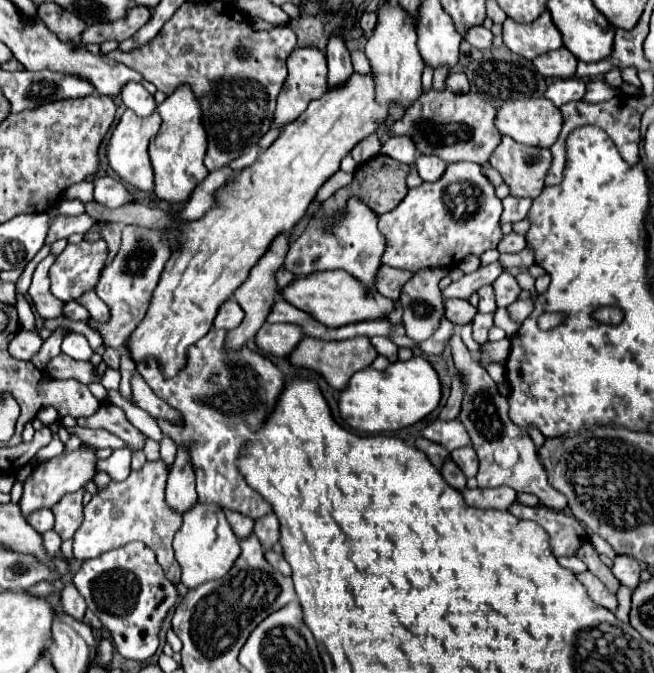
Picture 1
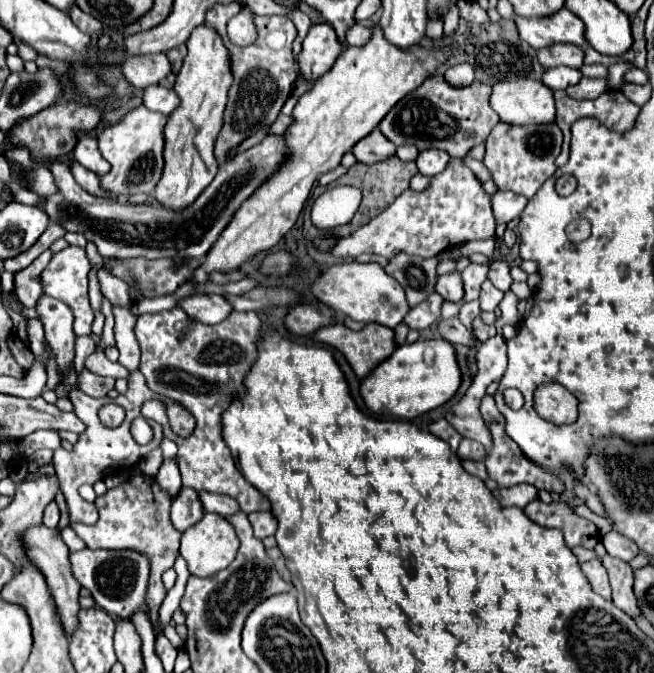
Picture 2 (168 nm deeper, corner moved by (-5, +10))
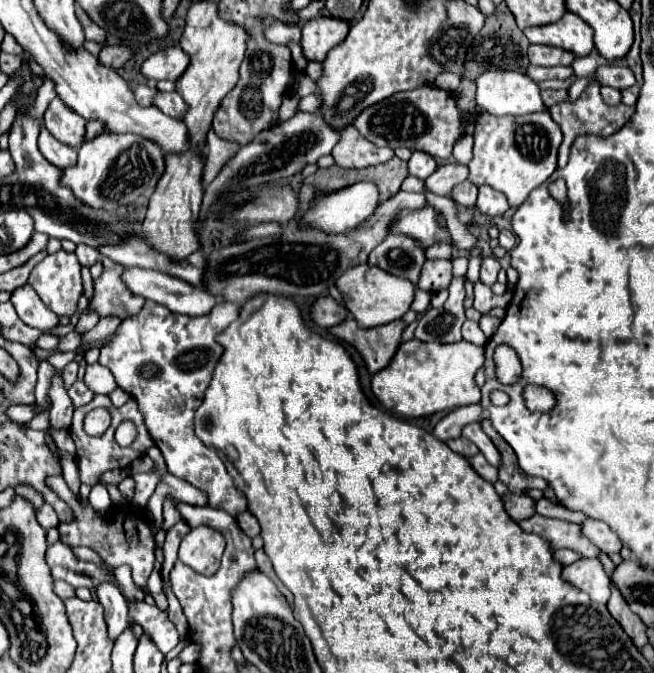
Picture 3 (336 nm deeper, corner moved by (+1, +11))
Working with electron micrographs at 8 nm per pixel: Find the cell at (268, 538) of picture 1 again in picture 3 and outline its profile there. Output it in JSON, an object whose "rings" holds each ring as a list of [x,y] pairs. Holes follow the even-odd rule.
{"rings":[[[242,512],[242,514],[236,518],[236,522],[238,522],[240,530],[242,530],[246,536],[250,536],[250,538],[254,538],[254,536],[260,534],[260,526],[258,526],[258,522],[254,520],[254,516],[252,516],[250,512]]]}

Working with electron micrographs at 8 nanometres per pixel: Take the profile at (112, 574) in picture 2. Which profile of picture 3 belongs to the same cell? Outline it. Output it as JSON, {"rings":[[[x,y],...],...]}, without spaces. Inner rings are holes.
{"rings":[[[62,542],[50,544],[46,550],[46,564],[52,570],[52,576],[58,580],[68,582],[70,586],[86,586],[86,588],[96,588],[100,582],[110,582],[112,576],[108,574],[106,568],[100,568],[92,562],[82,562],[74,556],[70,548],[66,548]]]}

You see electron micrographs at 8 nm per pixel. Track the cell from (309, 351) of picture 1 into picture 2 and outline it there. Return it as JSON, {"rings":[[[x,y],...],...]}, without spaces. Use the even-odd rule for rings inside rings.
{"rings":[[[368,323],[362,331],[352,331],[344,325],[328,325],[314,333],[314,341],[338,349],[358,379],[366,377],[396,349],[394,331],[378,323]]]}

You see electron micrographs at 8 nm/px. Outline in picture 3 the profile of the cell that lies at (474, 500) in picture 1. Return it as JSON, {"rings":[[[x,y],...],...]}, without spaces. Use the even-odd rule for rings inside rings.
{"rings":[[[510,492],[502,498],[504,498],[504,508],[514,522],[522,522],[522,520],[534,516],[534,500],[530,496]]]}

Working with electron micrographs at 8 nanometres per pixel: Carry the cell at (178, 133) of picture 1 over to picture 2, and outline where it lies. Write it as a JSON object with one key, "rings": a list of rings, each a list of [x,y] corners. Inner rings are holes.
{"rings":[[[200,25],[188,39],[188,55],[184,57],[182,69],[176,75],[176,85],[174,91],[180,97],[180,105],[168,115],[168,123],[164,127],[164,173],[162,179],[158,181],[156,189],[154,189],[154,197],[170,209],[184,209],[186,205],[190,205],[204,189],[206,185],[212,183],[218,163],[214,159],[212,147],[214,147],[214,139],[222,129],[222,111],[224,111],[224,101],[226,101],[226,93],[228,93],[228,85],[232,83],[232,75],[228,69],[228,51],[224,49],[218,33],[214,29],[208,29],[204,25]]]}

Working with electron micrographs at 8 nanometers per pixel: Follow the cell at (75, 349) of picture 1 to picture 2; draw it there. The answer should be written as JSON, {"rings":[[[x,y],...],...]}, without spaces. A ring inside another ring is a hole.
{"rings":[[[68,245],[60,253],[54,253],[52,261],[48,263],[48,267],[42,273],[46,295],[64,301],[72,309],[72,313],[74,313],[74,335],[76,337],[92,333],[94,313],[90,309],[90,303],[88,303],[88,273],[90,273],[90,269],[92,267],[90,267],[90,261],[86,257],[86,251],[82,247]]]}

